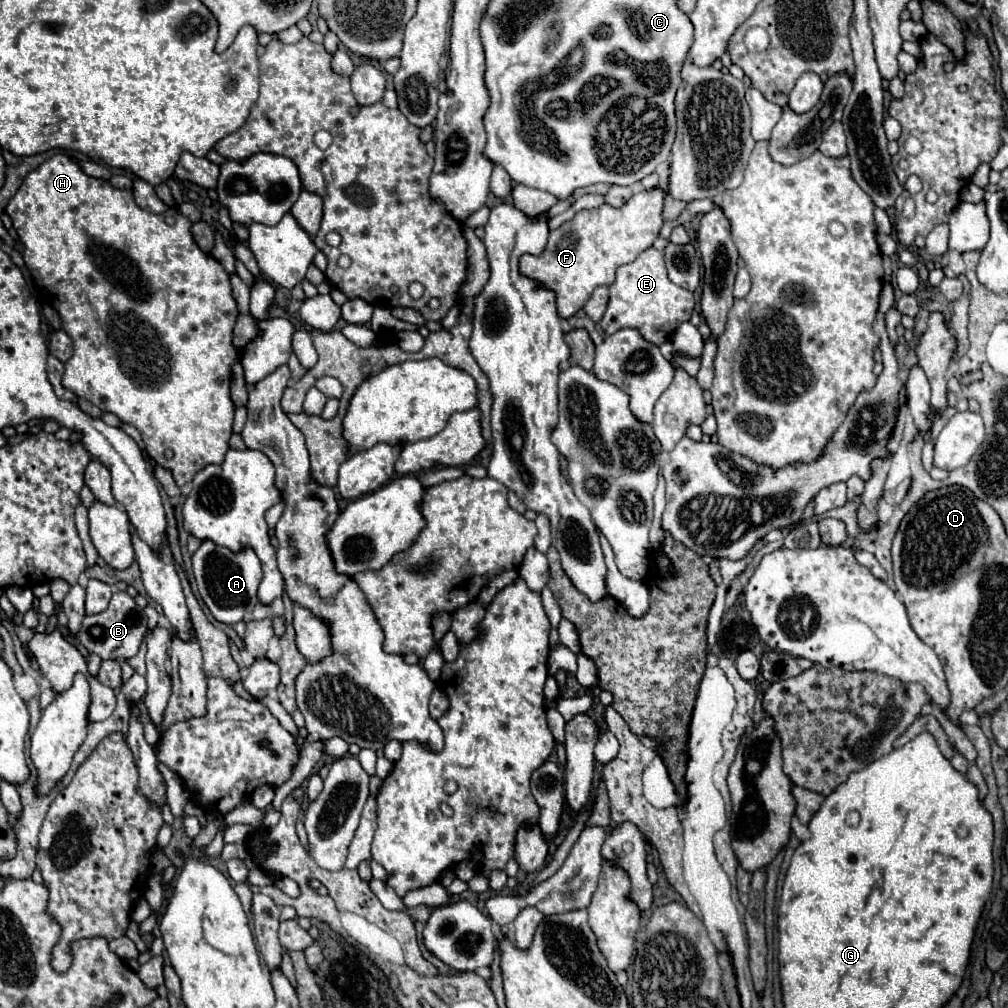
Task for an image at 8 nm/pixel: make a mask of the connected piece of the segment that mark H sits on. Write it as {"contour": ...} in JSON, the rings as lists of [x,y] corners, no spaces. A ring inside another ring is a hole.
{"contour":[[[54,154],[52,158],[42,162],[36,170],[32,170],[26,176],[20,190],[8,202],[6,214],[12,218],[14,228],[16,228],[18,236],[24,244],[24,262],[26,262],[28,270],[32,272],[34,280],[38,284],[42,284],[46,300],[60,314],[62,328],[66,330],[66,334],[72,338],[72,344],[74,344],[74,354],[64,364],[66,372],[62,376],[62,386],[66,390],[74,392],[78,398],[86,398],[88,402],[98,406],[102,412],[112,412],[122,422],[132,424],[142,434],[142,440],[148,448],[148,454],[160,466],[172,470],[178,486],[192,482],[194,474],[200,468],[204,468],[206,464],[220,464],[224,460],[224,454],[228,452],[228,440],[232,436],[232,422],[234,422],[234,404],[230,400],[230,366],[240,356],[238,350],[232,346],[232,328],[234,328],[238,310],[236,310],[236,302],[232,298],[228,272],[224,270],[224,266],[218,260],[214,260],[210,254],[202,252],[196,246],[196,242],[190,234],[192,222],[186,216],[182,216],[176,208],[168,208],[164,214],[152,214],[148,210],[138,208],[136,202],[134,202],[132,190],[120,190],[120,188],[110,186],[106,180],[86,176],[80,170],[80,166],[64,154],[58,154],[58,156]],[[72,280],[76,280],[82,286],[82,290]],[[166,450],[172,450],[174,456],[166,458],[166,454],[164,454]]]}

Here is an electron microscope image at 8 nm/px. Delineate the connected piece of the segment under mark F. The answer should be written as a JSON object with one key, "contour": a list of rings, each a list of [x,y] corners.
{"contour":[[[654,186],[650,190],[640,190],[640,192],[632,194],[632,198],[620,208],[604,204],[604,206],[598,206],[592,210],[576,212],[576,216],[570,222],[564,222],[560,228],[550,232],[550,240],[548,240],[548,246],[542,256],[526,254],[520,258],[520,272],[524,276],[536,278],[546,288],[556,292],[556,304],[558,304],[560,318],[574,316],[586,304],[586,300],[590,298],[590,294],[594,292],[596,286],[602,286],[602,284],[610,286],[614,282],[614,272],[618,266],[636,260],[640,252],[644,252],[646,248],[650,248],[654,244],[654,240],[664,224],[664,218],[662,218],[664,198],[666,198],[666,192],[660,186]]]}

